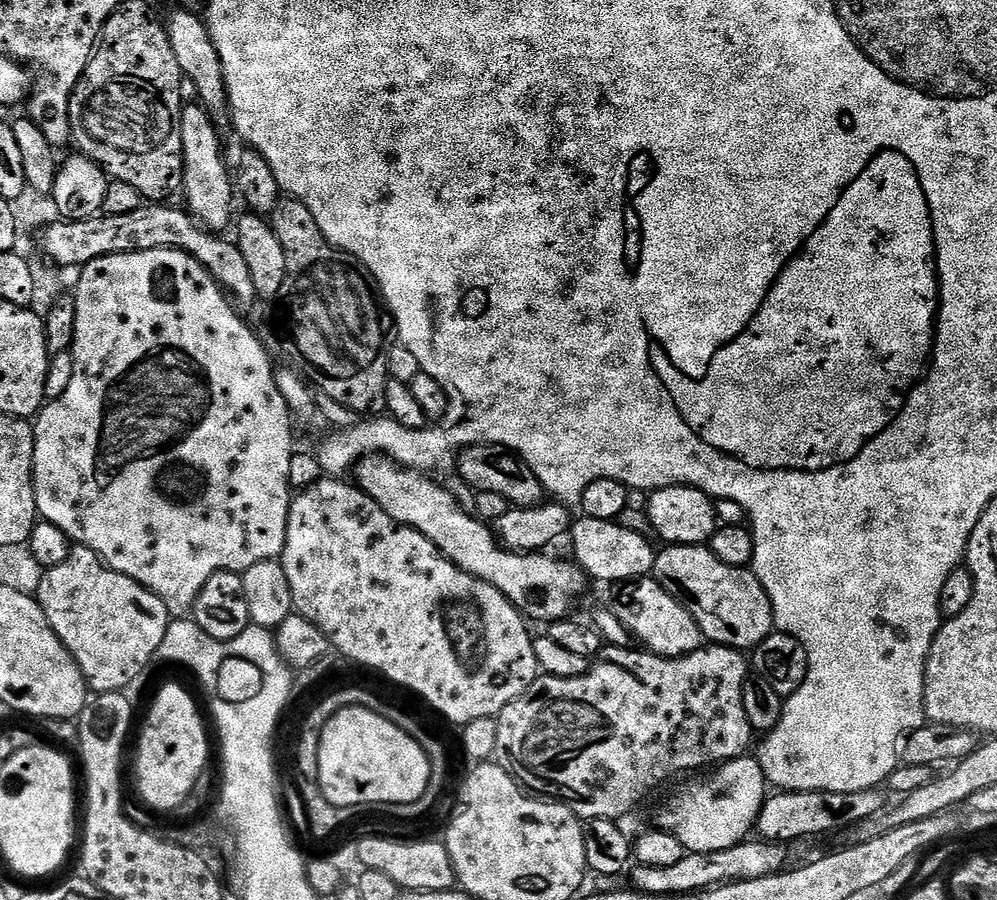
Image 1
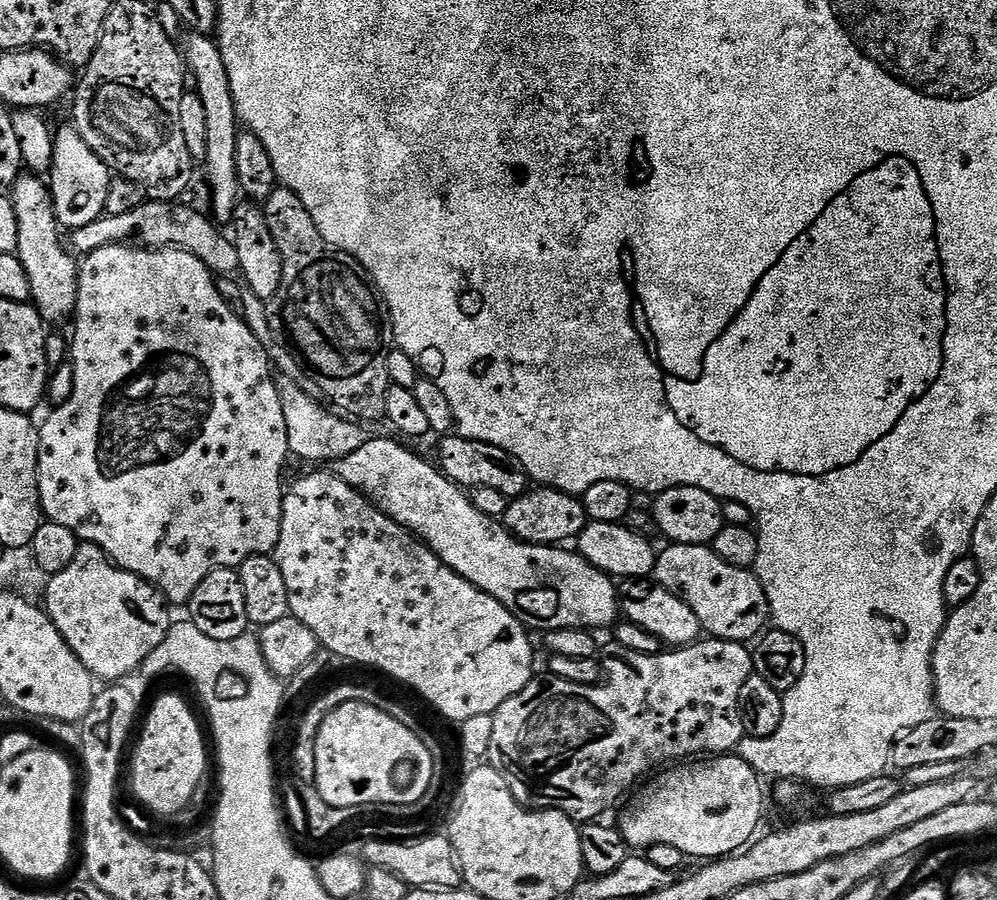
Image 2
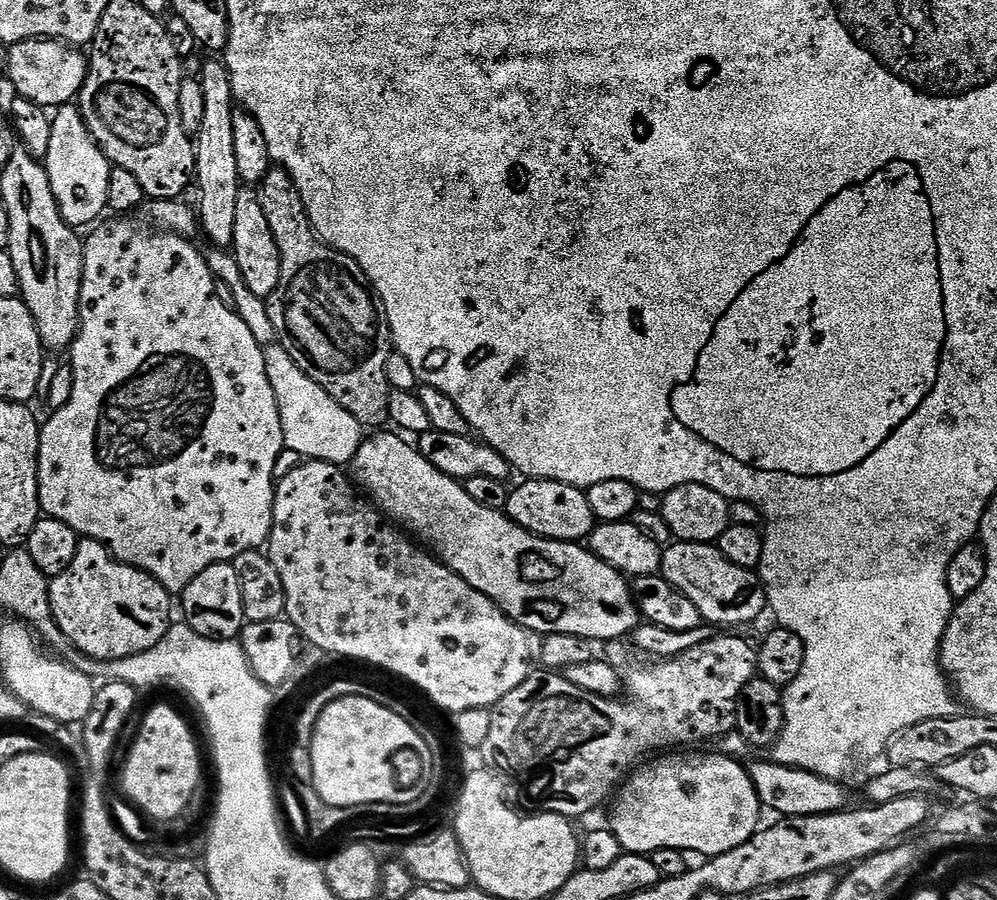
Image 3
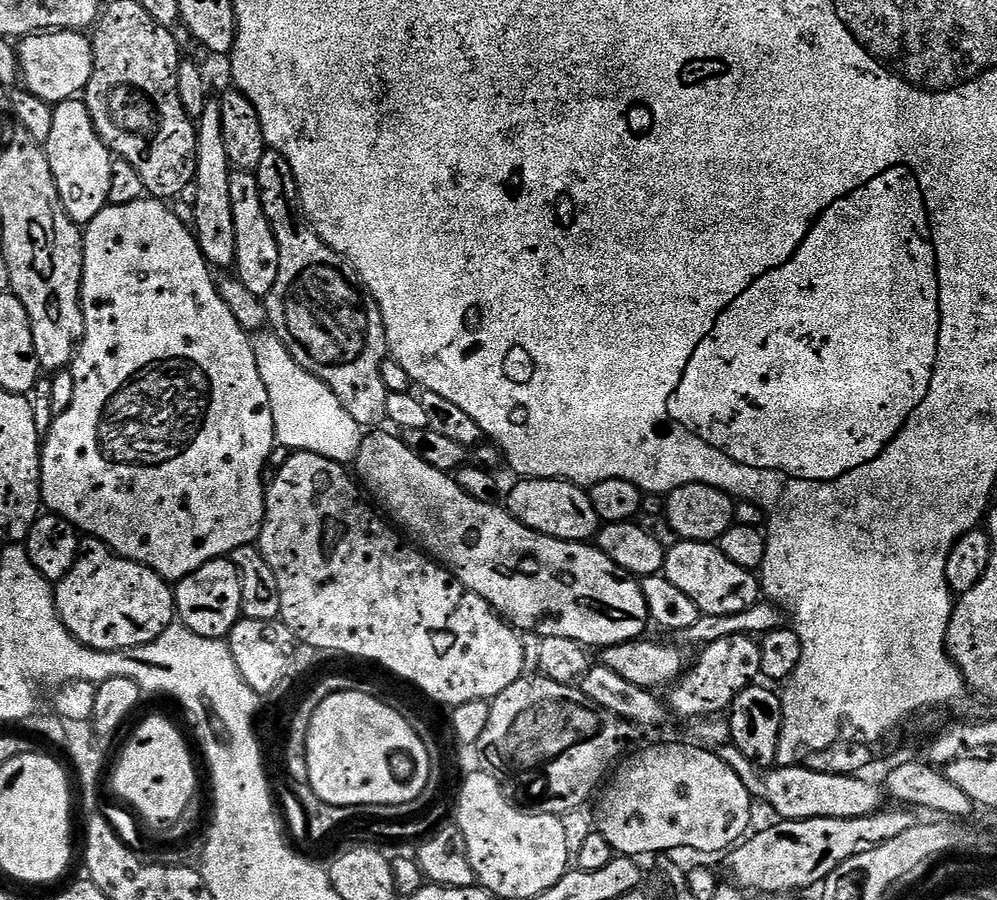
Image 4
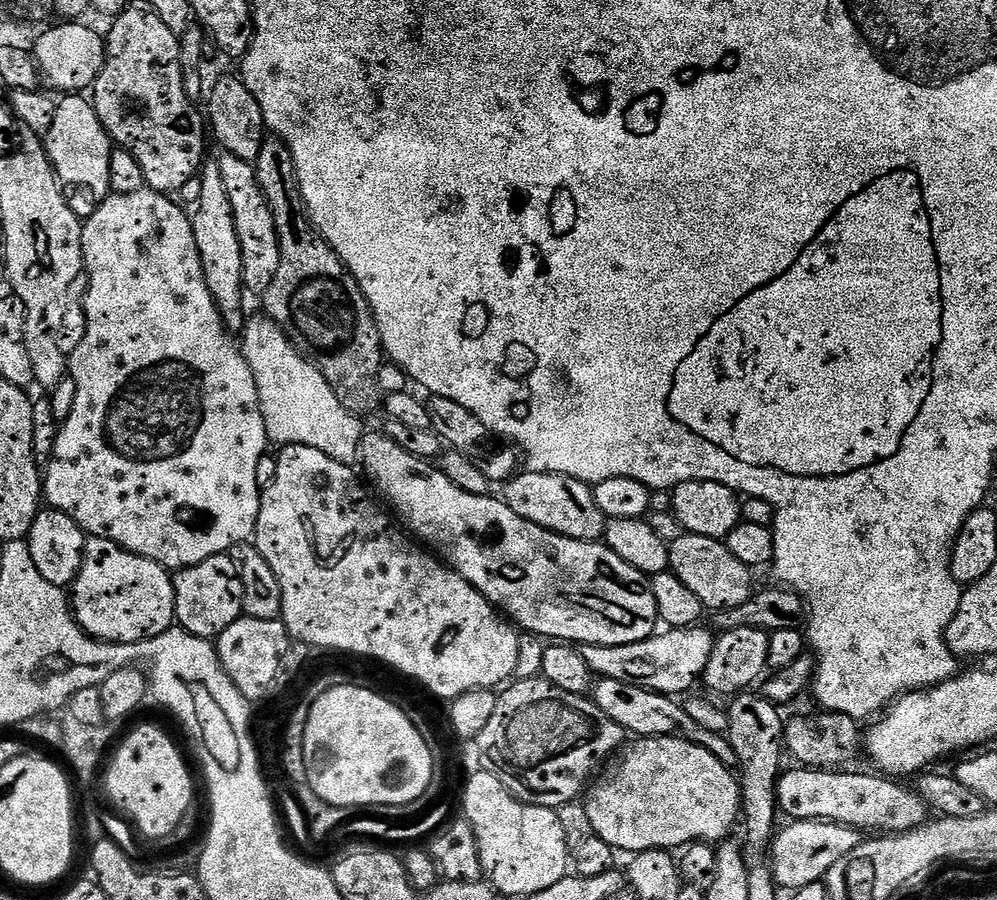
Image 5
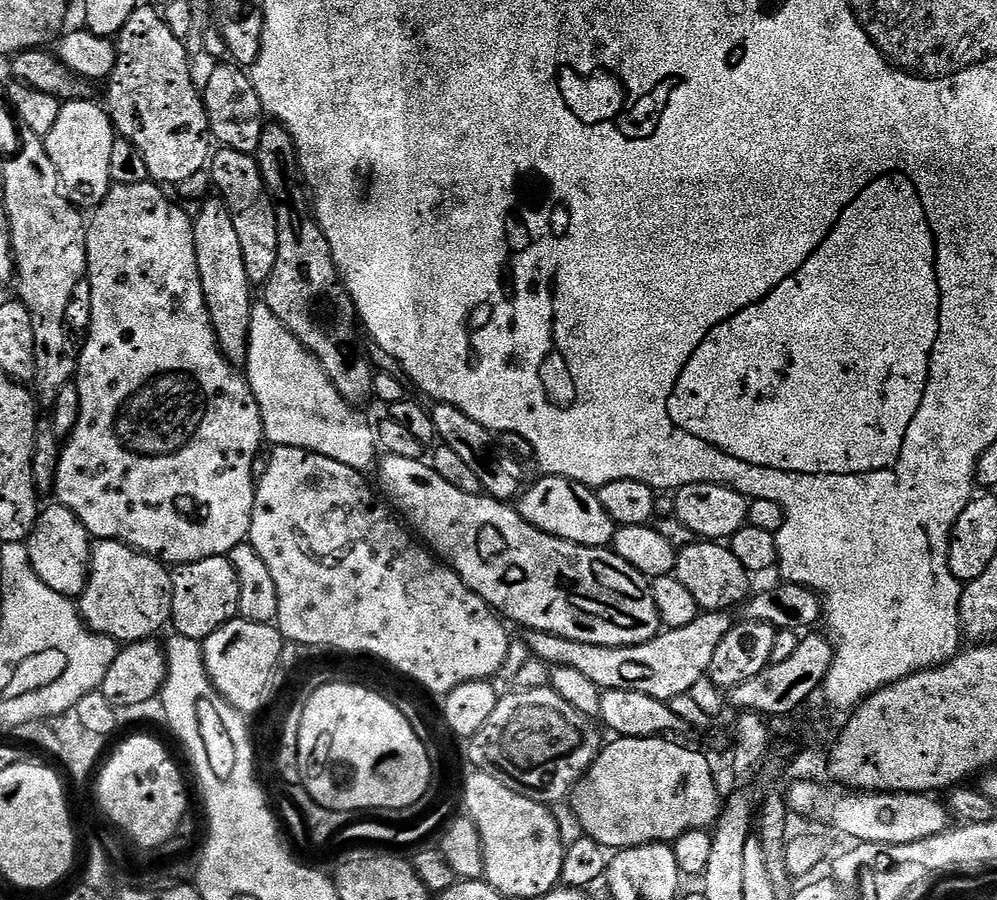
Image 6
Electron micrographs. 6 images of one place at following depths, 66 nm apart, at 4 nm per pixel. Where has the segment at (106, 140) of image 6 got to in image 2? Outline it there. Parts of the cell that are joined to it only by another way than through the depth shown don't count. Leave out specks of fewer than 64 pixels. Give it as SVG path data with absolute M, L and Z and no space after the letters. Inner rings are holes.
M68 126L61 132L59 129L55 137L54 162L50 173L52 210L61 229L81 228L105 215L106 190L112 176L102 158L98 158L98 154L94 154L94 150L90 150L90 146L82 142L82 134L78 134L75 126Z

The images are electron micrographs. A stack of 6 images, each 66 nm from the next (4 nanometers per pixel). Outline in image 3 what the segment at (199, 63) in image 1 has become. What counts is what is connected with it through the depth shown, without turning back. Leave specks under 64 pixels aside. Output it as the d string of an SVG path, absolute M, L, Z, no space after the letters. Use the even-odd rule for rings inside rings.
M208 58L204 69L198 73L205 94L204 116L200 127L195 129L194 143L196 146L195 187L200 187L200 204L198 203L198 219L203 235L208 235L212 244L224 250L231 249L234 238L234 213L242 181L238 174L238 161L234 159L234 114L238 105L232 94L232 83L228 67L223 59Z

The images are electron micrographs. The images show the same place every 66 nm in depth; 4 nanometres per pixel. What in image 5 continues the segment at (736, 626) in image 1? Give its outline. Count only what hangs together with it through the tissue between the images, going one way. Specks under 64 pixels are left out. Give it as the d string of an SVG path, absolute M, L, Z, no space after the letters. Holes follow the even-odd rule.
M681 534L668 549L668 567L678 579L686 582L686 586L690 586L690 590L694 590L694 594L698 594L698 598L708 610L742 606L742 602L754 595L753 569L738 562L738 558L730 554L724 540Z

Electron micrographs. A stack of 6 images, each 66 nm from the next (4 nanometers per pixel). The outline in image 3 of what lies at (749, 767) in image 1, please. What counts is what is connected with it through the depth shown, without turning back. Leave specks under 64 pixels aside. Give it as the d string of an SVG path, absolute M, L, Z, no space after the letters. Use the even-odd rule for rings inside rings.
M680 750L675 754L649 759L641 763L620 785L611 801L610 827L625 853L651 854L663 848L676 848L685 854L697 852L700 858L711 858L742 846L756 835L762 824L762 805L754 782L748 777L747 767L739 759L719 755L712 750L700 751L704 750Z

